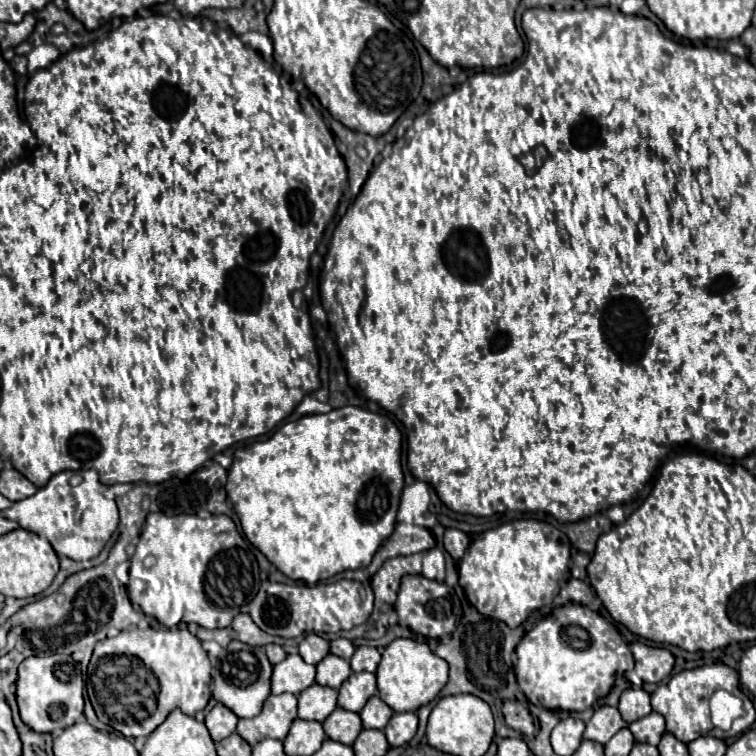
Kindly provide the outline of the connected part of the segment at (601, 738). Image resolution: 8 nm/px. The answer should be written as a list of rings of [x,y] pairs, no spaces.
[[[600,707],[596,709],[596,713],[592,715],[592,719],[586,723],[586,731],[584,731],[584,739],[590,741],[598,741],[598,743],[606,743],[610,741],[612,735],[616,735],[626,723],[620,717],[620,711],[616,707]]]

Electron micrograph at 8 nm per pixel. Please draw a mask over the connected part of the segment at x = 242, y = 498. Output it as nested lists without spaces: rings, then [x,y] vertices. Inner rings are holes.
[[[342,407],[342,409],[332,409],[326,415],[304,415],[298,421],[290,421],[290,423],[282,425],[266,441],[254,441],[246,447],[236,449],[234,463],[228,469],[226,491],[228,491],[228,497],[234,505],[234,511],[236,511],[238,519],[242,523],[242,531],[244,531],[246,539],[256,549],[260,549],[270,563],[274,563],[286,577],[290,577],[294,581],[318,583],[318,581],[330,579],[336,573],[342,573],[346,569],[368,567],[376,549],[394,531],[396,511],[398,511],[400,495],[402,495],[402,487],[404,487],[404,477],[402,477],[402,467],[400,467],[400,443],[402,443],[402,435],[400,435],[398,427],[394,425],[394,421],[390,417],[380,415],[380,413],[372,413],[372,411],[366,411],[366,409],[360,409],[360,407]]]

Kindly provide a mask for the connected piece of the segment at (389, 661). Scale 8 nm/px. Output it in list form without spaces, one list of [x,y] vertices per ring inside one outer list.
[[[396,639],[384,649],[376,677],[378,677],[378,695],[392,711],[418,711],[422,705],[428,705],[446,685],[448,663],[444,659],[440,659],[438,655],[434,655],[426,643],[420,643],[414,639]]]

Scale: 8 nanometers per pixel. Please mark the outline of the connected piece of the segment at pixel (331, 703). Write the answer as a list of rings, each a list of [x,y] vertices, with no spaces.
[[[314,683],[298,695],[298,717],[306,721],[324,721],[336,709],[338,693],[332,687]]]

